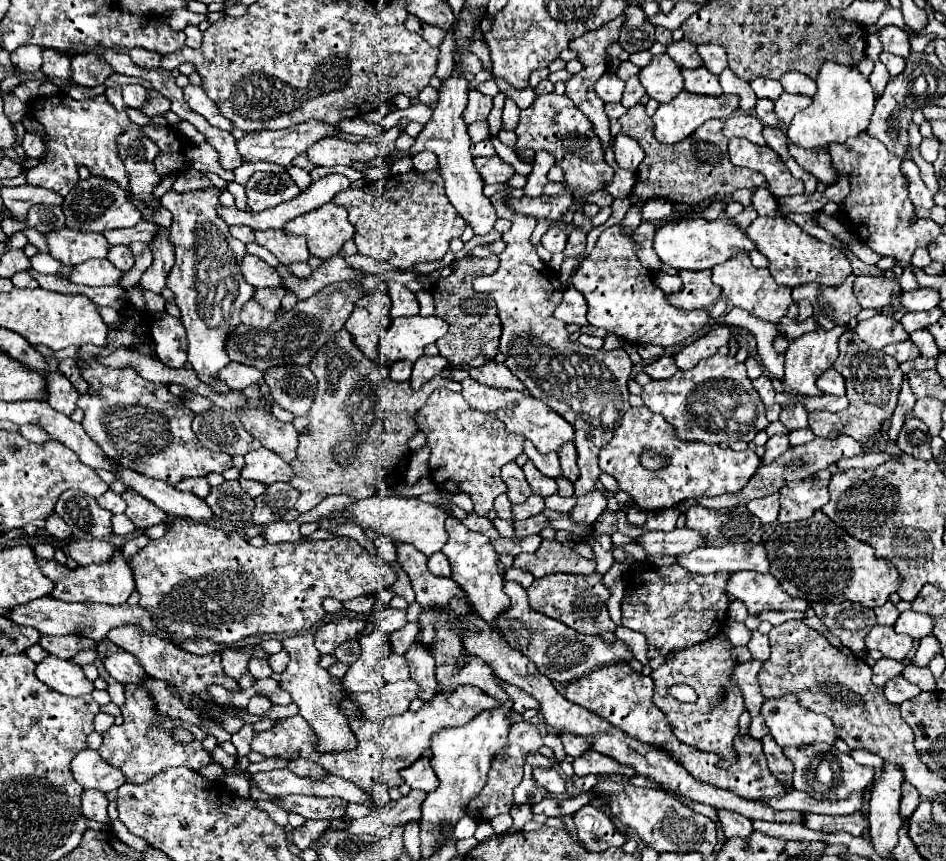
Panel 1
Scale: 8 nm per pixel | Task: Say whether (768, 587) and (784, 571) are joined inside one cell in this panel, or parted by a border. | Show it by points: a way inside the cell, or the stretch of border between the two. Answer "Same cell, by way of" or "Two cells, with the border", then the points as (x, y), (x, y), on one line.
Two cells, with the border (770, 573), (777, 578), (780, 586), (788, 594), (807, 600), (809, 605)

